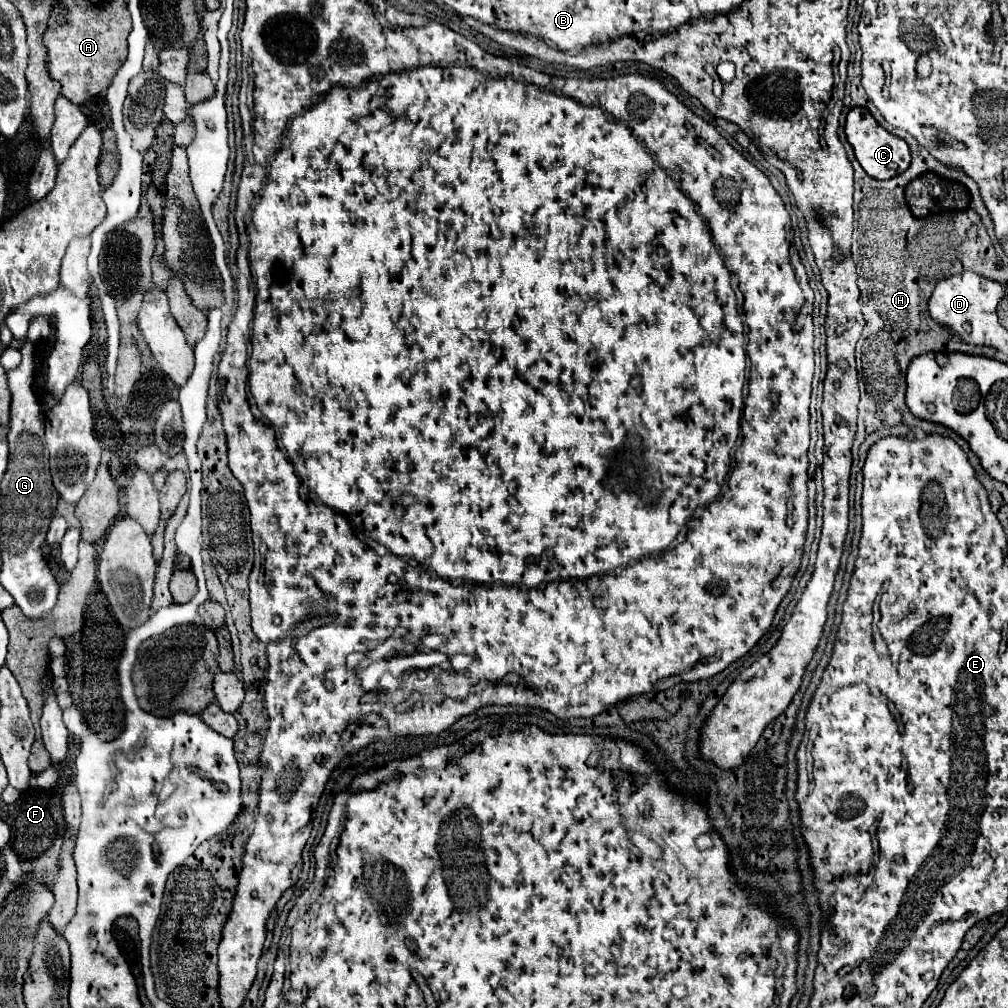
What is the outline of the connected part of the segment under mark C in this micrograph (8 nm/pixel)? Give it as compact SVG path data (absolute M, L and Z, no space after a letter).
M852 108L848 112L848 118L846 118L846 136L848 136L848 142L850 146L854 148L854 154L860 162L860 166L876 180L888 180L888 178L894 178L898 176L900 172L904 172L908 166L910 166L910 148L908 144L886 132L874 118L872 114L866 110L866 108Z

